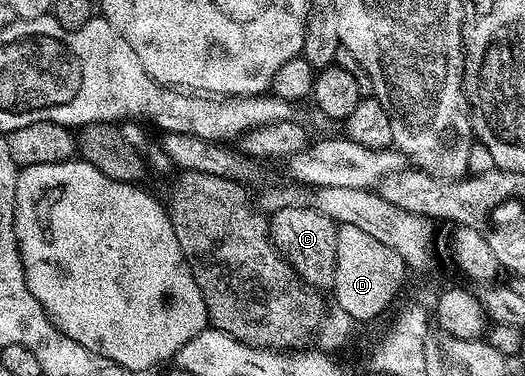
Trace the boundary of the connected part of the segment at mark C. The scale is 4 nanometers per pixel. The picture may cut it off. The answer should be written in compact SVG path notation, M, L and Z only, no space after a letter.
M307 206L281 207L269 217L269 232L276 251L293 267L299 278L316 291L330 290L335 283L336 228L335 222Z

